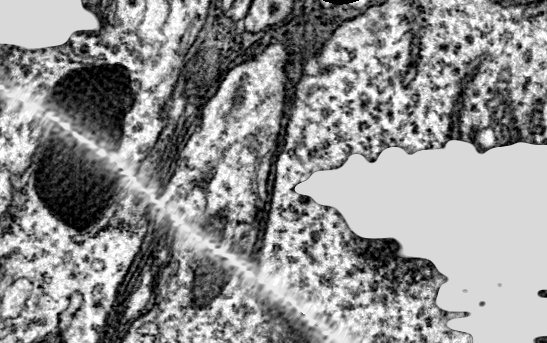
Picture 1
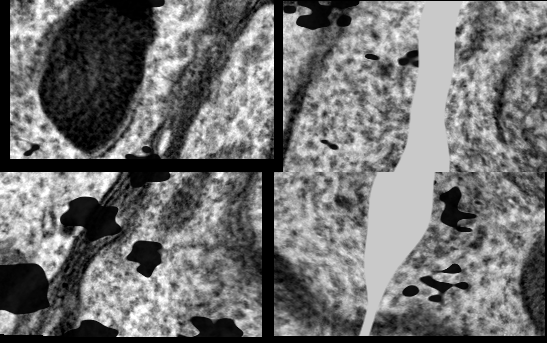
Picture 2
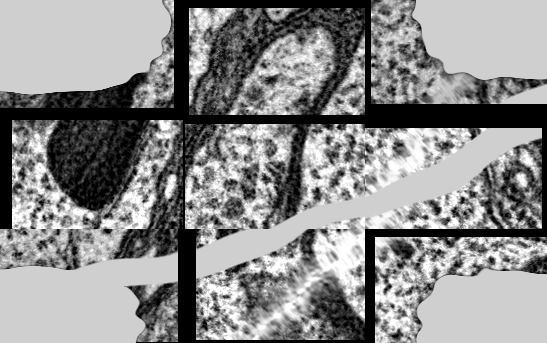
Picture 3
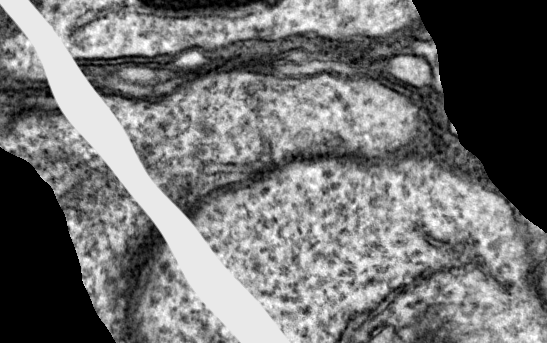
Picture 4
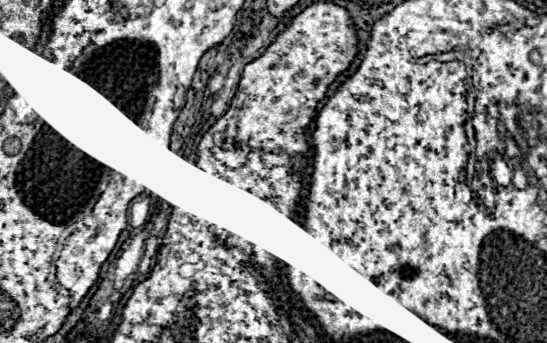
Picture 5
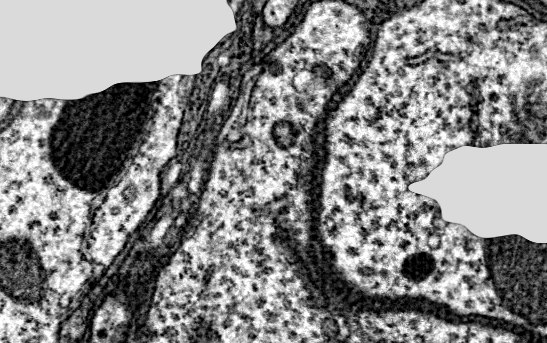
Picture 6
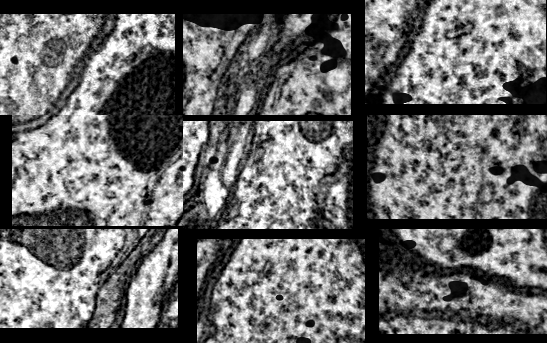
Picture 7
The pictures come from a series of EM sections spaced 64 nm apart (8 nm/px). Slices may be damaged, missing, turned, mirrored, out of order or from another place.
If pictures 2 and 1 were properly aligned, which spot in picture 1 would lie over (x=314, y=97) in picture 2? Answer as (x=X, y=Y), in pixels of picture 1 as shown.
(x=299, y=138)

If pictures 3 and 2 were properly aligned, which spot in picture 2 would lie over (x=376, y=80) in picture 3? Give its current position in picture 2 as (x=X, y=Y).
(x=372, y=75)

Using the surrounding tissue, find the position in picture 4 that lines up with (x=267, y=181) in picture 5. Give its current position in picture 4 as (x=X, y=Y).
(x=236, y=153)

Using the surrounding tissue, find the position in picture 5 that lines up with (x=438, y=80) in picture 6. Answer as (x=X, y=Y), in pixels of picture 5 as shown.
(x=437, y=80)

